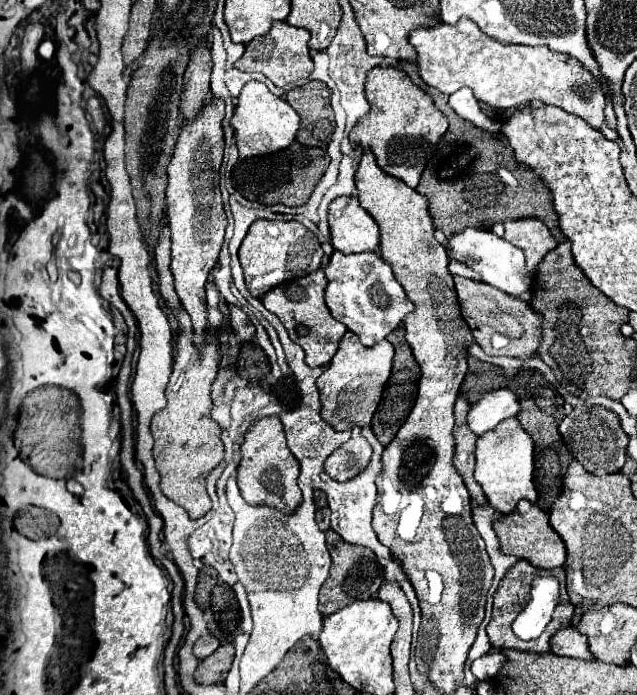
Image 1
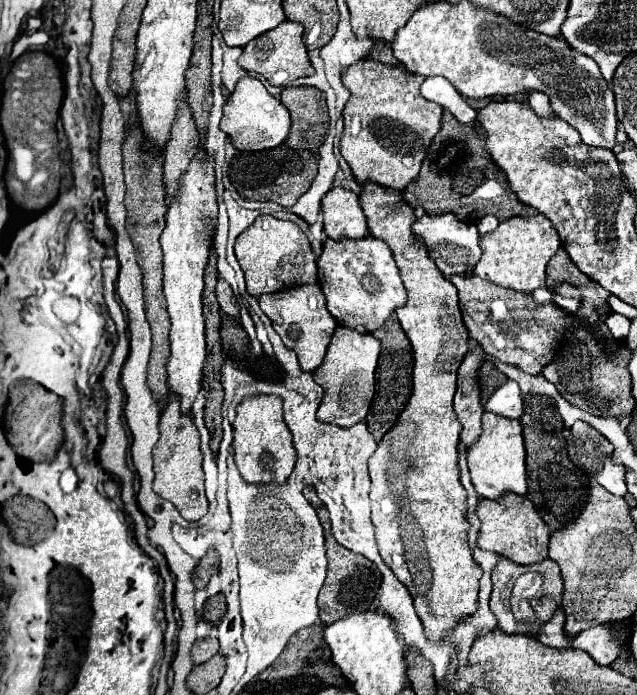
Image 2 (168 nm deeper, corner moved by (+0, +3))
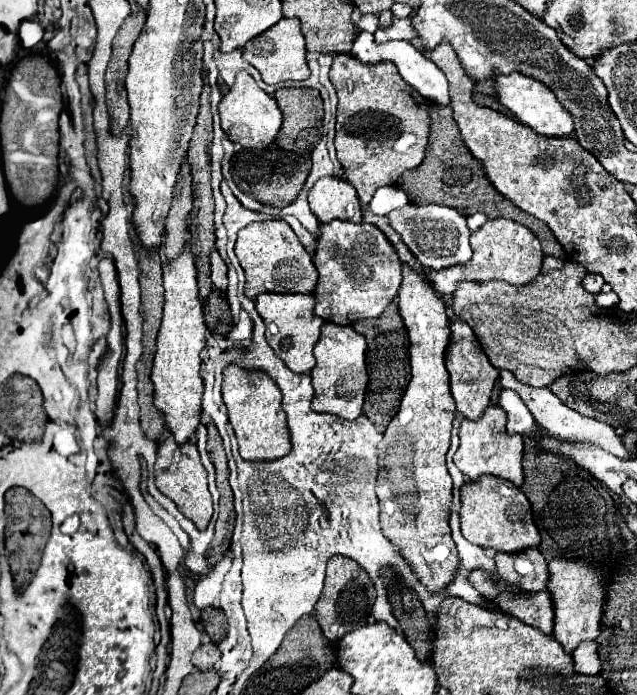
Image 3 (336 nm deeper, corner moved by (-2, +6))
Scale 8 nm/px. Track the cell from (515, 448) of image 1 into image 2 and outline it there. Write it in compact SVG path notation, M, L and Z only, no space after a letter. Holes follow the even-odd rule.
M484 412L482 416L482 434L478 440L466 450L470 480L482 498L496 500L506 492L526 494L526 466L524 466L526 450L522 438L522 426L518 420L508 420L492 412Z

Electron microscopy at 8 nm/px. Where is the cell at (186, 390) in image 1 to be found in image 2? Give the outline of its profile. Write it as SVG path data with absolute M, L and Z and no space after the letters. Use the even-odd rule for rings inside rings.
M174 398L166 404L160 416L160 440L154 446L154 492L170 500L184 520L198 522L208 512L208 500L204 494L204 472L202 472L202 452L200 434L190 416L180 412L180 402Z

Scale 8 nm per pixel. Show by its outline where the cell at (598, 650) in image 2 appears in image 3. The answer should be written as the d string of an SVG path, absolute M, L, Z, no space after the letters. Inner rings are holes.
M582 641L574 653L574 665L576 665L576 671L580 673L586 673L586 675L596 675L602 667L602 659L598 655L598 643L596 641Z

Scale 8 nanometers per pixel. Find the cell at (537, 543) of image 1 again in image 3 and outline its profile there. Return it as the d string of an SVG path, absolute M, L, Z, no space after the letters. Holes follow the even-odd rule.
M482 477L482 481L464 483L460 527L470 543L490 547L502 553L518 553L530 547L538 547L540 543L540 533L534 525L530 501L510 481L498 477Z

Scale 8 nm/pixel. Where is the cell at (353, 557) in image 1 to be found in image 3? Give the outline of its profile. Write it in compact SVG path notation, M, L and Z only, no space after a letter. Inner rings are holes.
M334 555L328 561L326 581L322 589L322 597L316 603L316 619L328 637L328 641L338 641L342 635L346 635L350 629L356 629L358 625L364 625L372 605L376 599L376 589L368 573L354 563L354 559L344 555Z

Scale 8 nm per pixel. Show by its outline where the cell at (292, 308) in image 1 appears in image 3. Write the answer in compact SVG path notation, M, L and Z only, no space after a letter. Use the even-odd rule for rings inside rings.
M262 293L256 297L256 309L266 323L266 339L294 373L310 373L316 365L312 349L320 339L324 319L314 315L314 307L316 299L312 293Z

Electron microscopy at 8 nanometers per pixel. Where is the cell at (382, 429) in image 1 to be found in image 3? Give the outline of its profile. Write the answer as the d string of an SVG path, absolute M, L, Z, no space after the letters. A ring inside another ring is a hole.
M392 301L384 313L378 319L364 319L352 325L368 337L368 349L366 349L366 363L368 363L368 373L370 373L370 383L366 391L366 401L364 401L364 415L378 427L378 431L384 431L390 423L390 419L396 415L400 399L410 383L410 359L408 359L408 333L402 323L402 317L398 315L398 307Z

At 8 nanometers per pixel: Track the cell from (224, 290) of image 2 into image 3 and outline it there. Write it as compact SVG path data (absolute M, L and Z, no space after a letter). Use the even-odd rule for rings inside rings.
M214 251L210 255L210 263L212 263L212 283L218 291L226 291L228 287L228 277L226 277L226 263L222 261L222 257L218 255L218 251Z

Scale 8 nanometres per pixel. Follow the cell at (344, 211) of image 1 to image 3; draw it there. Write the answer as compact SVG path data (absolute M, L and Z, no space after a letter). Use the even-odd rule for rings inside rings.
M338 177L318 179L308 193L310 209L320 219L320 223L330 223L334 219L362 223L362 207L356 189Z

